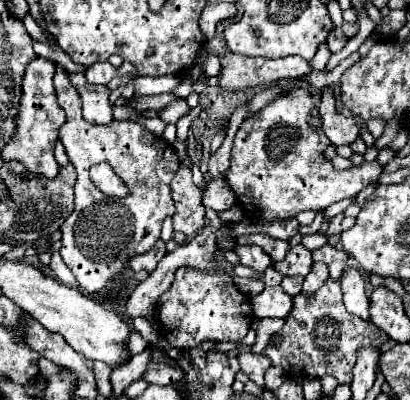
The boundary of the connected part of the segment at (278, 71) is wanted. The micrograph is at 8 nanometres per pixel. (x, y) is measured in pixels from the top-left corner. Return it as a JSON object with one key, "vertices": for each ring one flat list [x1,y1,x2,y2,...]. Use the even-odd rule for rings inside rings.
{"vertices":[[213,37,211,41,205,43,207,53,217,53,221,57,221,81,219,85,225,89,245,89,261,83,271,83,279,81,285,77,297,79,305,77,307,73,313,71,311,61,291,55,291,57,281,57,277,61,271,59,251,59,251,57,239,57,231,51,227,51,221,43,219,37]]}

